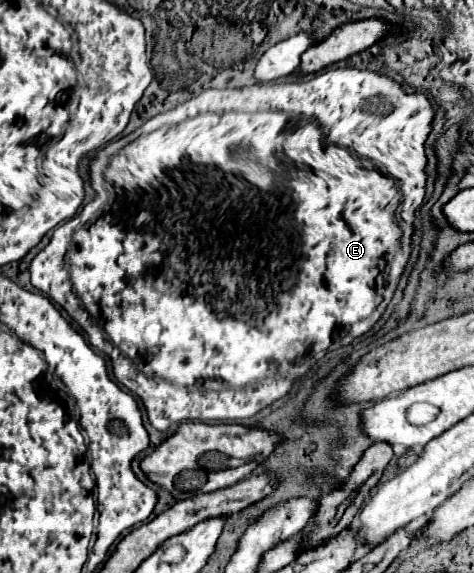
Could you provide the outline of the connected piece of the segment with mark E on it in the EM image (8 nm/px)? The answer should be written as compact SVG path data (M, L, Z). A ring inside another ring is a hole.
M328 68L328 70L320 72L318 76L314 76L312 80L304 80L304 82L268 82L268 84L258 82L258 84L240 86L240 88L202 90L198 96L186 100L184 104L178 104L176 108L172 108L168 112L162 112L162 114L146 120L132 134L122 136L122 138L106 144L102 150L98 150L89 157L89 179L96 196L92 203L85 204L72 220L55 228L50 244L30 264L30 282L44 296L52 298L56 304L60 304L68 312L68 316L86 332L86 336L94 348L104 350L110 356L110 360L114 362L112 366L114 366L116 380L120 384L124 384L130 392L134 392L144 402L146 412L148 412L148 420L156 430L166 432L176 424L192 422L192 420L210 422L210 420L252 418L260 410L264 410L270 404L274 404L276 400L284 398L290 392L295 380L300 380L318 360L322 360L322 356L328 352L332 342L338 336L342 336L344 330L349 329L350 340L354 340L368 332L384 314L384 310L386 310L388 302L392 300L394 291L398 288L398 282L405 272L410 254L412 254L411 238L414 234L414 214L420 208L420 204L424 200L424 192L426 192L426 148L424 148L424 144L426 144L426 138L432 130L432 122L434 122L434 106L430 104L426 94L422 94L422 92L408 94L392 78L388 78L380 72L360 70L360 68ZM366 158L384 166L392 178L400 180L402 204L400 204L400 194L398 194L396 182L390 176L386 176L374 162L370 162ZM106 182L110 182L114 188L122 190L124 196L120 202L124 202L124 204L105 206L109 200L108 194L106 194ZM102 330L106 332L110 342L126 356L118 354L118 350L112 344L106 344Z

